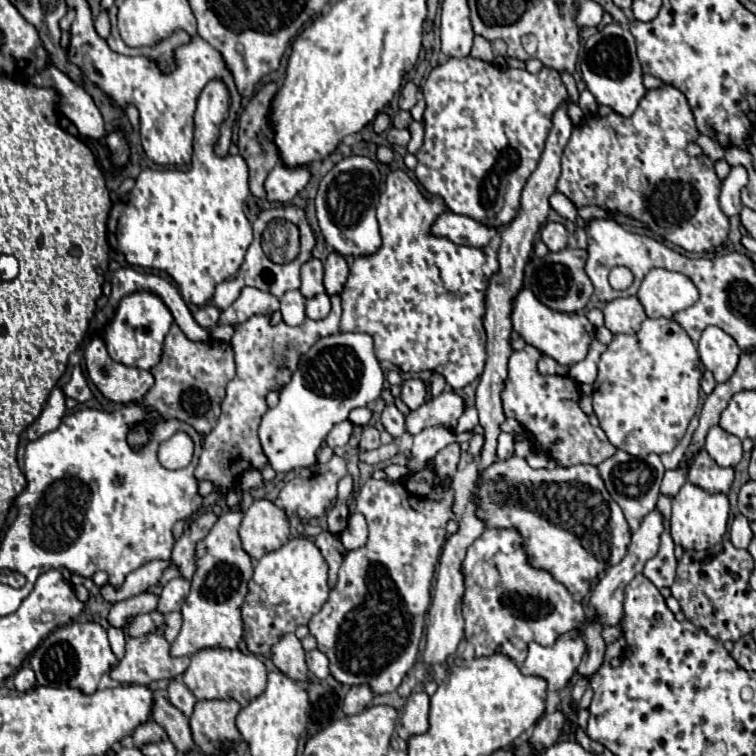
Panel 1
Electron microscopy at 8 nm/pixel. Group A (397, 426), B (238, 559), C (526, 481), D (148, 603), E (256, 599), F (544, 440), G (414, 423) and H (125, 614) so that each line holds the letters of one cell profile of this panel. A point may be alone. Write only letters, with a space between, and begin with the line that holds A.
A
B
C
D H
E
F
G

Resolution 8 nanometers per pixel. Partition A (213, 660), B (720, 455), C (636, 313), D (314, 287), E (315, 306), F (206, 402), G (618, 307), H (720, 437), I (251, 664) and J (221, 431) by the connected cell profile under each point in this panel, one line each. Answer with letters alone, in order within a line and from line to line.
A I
B H
C G
D
E
F
J

